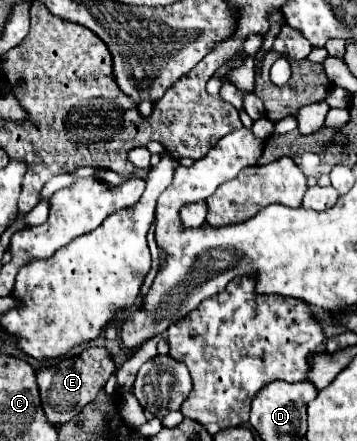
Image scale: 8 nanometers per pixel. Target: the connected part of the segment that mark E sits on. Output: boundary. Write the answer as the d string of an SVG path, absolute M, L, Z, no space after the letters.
M96 347L96 349L84 349L76 357L66 357L54 365L40 367L38 369L38 387L40 387L40 397L42 397L42 409L52 425L62 425L76 417L84 405L94 401L98 389L102 389L108 381L108 377L114 371L114 361L112 355L108 353L106 347Z

